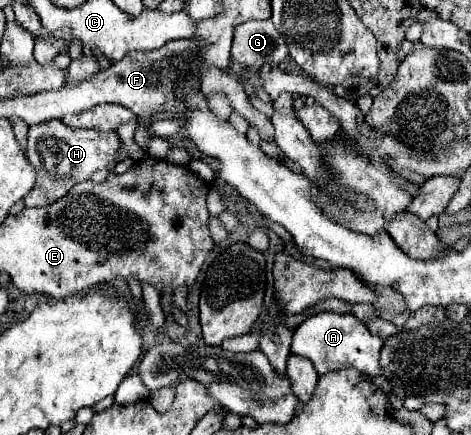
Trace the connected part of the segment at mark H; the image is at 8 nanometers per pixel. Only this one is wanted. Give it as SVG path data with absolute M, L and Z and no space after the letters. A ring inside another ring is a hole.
M48 121L28 131L26 157L36 169L36 183L32 191L24 197L26 207L44 207L60 197L64 197L76 183L90 179L98 169L108 169L120 151L120 137L116 131L96 131L96 129L70 129L62 121Z

